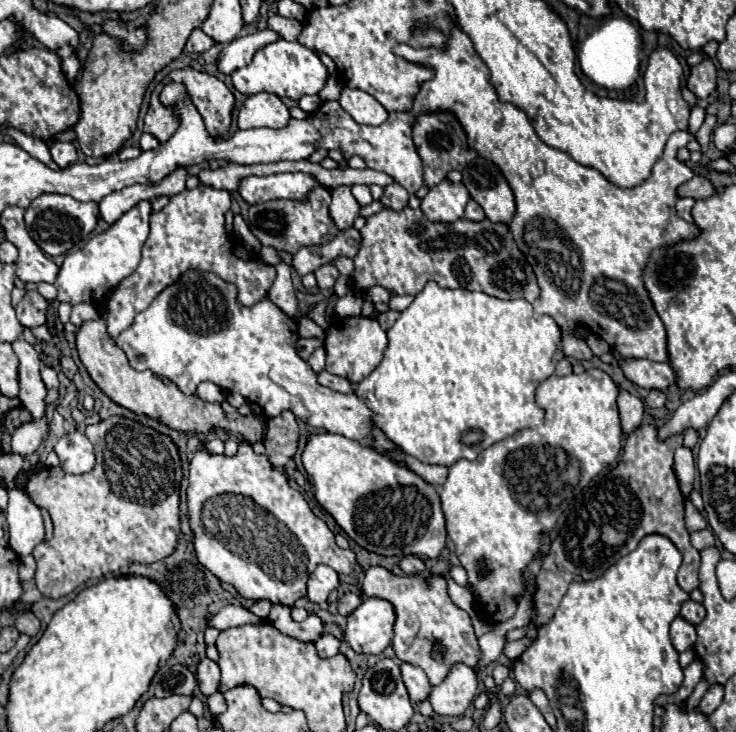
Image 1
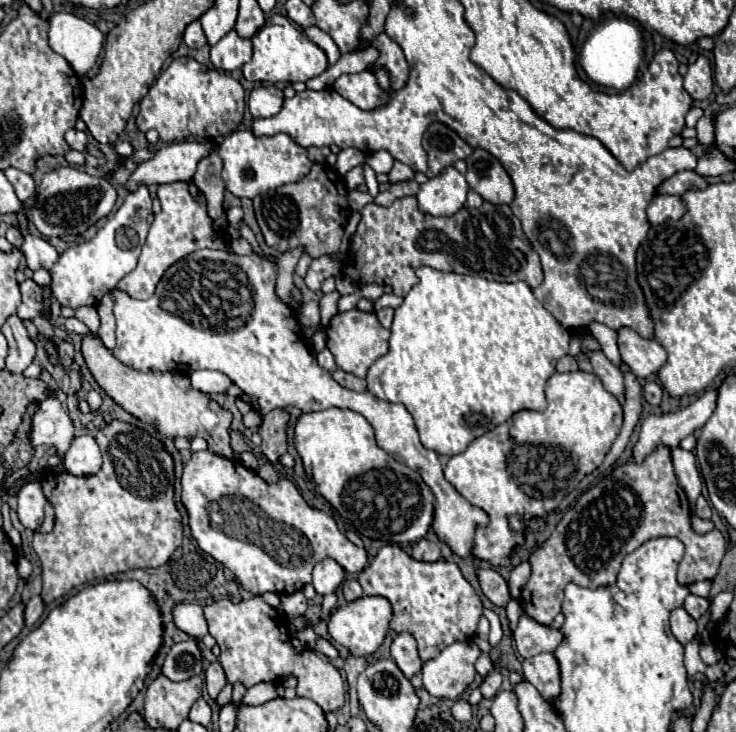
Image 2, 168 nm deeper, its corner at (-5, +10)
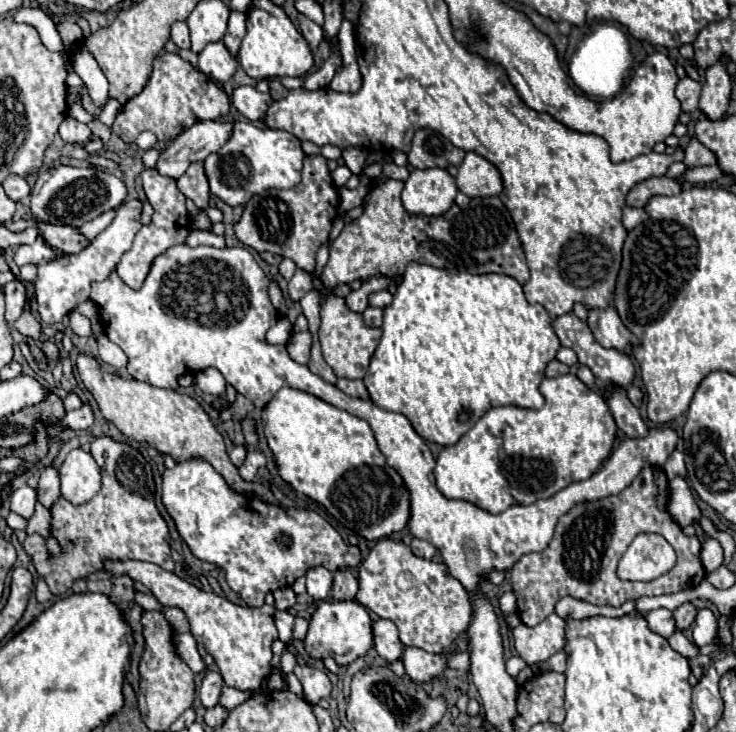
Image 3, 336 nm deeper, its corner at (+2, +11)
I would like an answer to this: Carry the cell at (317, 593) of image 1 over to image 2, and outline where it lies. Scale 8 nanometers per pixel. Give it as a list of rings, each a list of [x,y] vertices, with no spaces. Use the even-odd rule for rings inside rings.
[[[331,558],[321,560],[313,570],[313,586],[315,586],[317,594],[335,592],[341,586],[343,578],[345,578],[345,570],[341,570],[341,566],[337,562],[333,562]]]

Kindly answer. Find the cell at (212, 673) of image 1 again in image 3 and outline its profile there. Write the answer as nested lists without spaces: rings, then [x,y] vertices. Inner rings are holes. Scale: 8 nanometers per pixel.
[[[206,671],[204,679],[202,679],[202,685],[200,685],[200,699],[202,699],[202,705],[206,709],[214,707],[220,701],[220,689],[222,689],[222,685],[224,685],[224,681],[222,681],[220,673]]]

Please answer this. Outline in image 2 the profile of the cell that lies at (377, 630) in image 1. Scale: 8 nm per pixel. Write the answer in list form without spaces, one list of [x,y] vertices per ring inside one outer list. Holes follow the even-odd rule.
[[[381,596],[357,598],[331,612],[331,616],[327,620],[329,640],[345,646],[351,656],[373,654],[385,640],[385,634],[389,630],[389,618],[391,618],[391,606],[389,606],[387,598],[381,598]]]

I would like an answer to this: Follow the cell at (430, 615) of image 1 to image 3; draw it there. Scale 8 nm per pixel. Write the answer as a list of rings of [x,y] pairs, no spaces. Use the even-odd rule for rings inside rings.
[[[380,539],[358,567],[358,583],[360,591],[356,601],[380,619],[392,621],[406,647],[442,653],[472,621],[470,593],[466,593],[462,583],[448,573],[448,567],[416,557],[402,541]]]

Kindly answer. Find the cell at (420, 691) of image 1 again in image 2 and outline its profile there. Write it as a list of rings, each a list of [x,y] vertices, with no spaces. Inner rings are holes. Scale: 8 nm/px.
[[[401,632],[393,638],[393,644],[391,644],[391,658],[395,660],[395,664],[399,666],[399,670],[411,678],[413,674],[419,674],[421,672],[421,658],[417,654],[417,642],[415,638],[409,634],[409,632]]]

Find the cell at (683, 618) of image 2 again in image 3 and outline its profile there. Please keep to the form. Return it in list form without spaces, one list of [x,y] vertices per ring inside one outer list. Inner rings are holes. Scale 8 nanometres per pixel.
[[[654,609],[654,611],[648,611],[646,613],[646,619],[648,619],[648,627],[662,635],[662,637],[670,637],[674,631],[676,631],[676,625],[674,625],[674,615],[672,611],[668,609]]]

